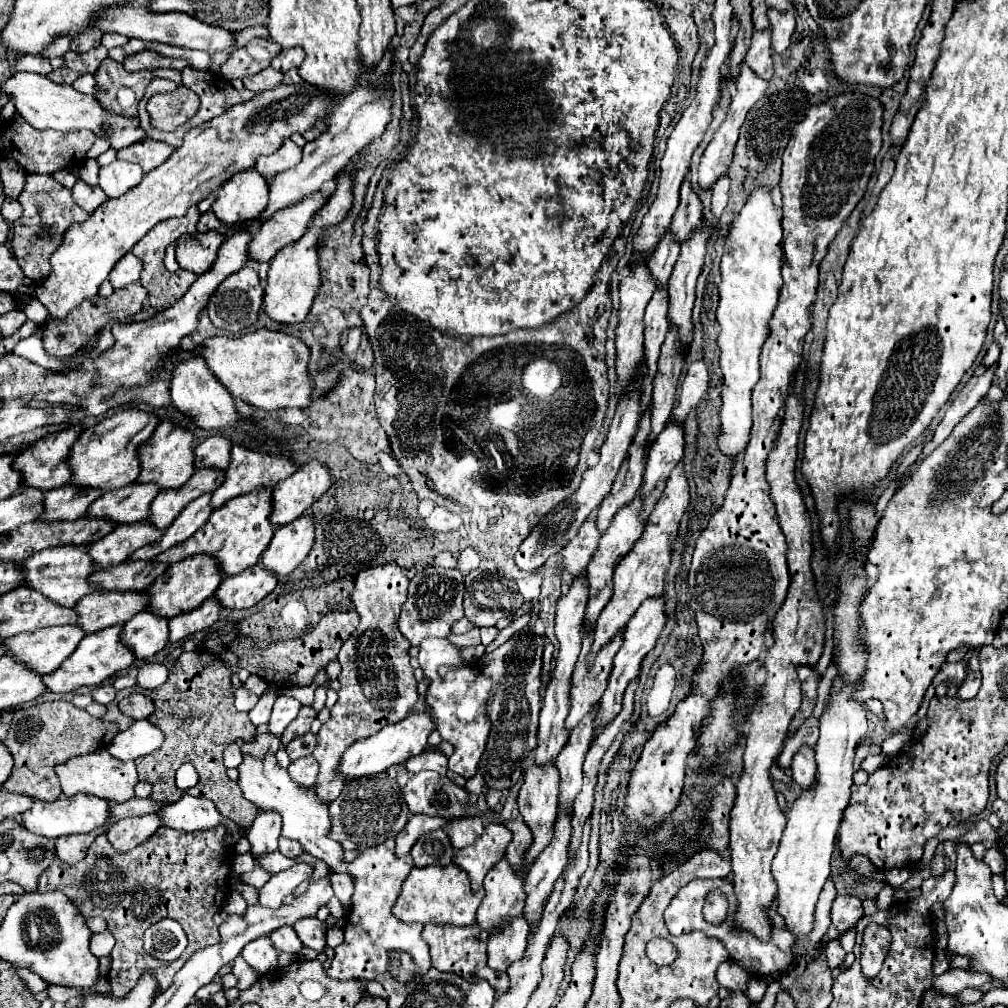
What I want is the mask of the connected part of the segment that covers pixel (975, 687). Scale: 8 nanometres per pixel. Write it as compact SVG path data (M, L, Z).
M968 668L964 687L960 687L956 697L962 700L969 700L974 698L977 695L977 692L979 692L981 680L982 677L980 672L974 672Z

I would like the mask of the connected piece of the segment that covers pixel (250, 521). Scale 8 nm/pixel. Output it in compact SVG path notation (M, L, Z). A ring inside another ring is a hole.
M255 490L251 494L233 498L227 502L221 510L213 510L209 516L209 522L197 530L187 542L181 542L167 552L159 554L155 562L167 562L175 564L195 554L207 554L217 560L221 572L225 576L235 576L251 566L255 566L263 554L263 550L269 546L275 526L269 522L271 514L271 490Z

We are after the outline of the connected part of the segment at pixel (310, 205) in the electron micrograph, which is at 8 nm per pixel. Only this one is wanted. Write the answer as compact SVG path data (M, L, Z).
M321 192L307 194L303 202L289 206L287 210L279 210L273 214L263 226L255 232L253 240L249 242L249 258L255 262L269 262L281 248L295 244L307 230L309 220L317 210L325 206Z

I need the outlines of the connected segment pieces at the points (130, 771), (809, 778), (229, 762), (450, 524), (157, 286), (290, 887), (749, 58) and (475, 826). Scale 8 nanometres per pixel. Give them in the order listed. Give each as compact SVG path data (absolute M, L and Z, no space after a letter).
M97 750L93 754L87 754L83 758L71 758L65 764L59 764L55 768L59 780L61 780L61 788L63 794L67 796L75 796L79 792L83 794L91 794L97 798L107 800L109 804L123 804L131 798L135 798L135 784L139 782L137 770L133 762L119 762L115 758L111 758L111 754L107 750Z
M803 744L791 760L791 776L793 780L803 788L811 788L815 784L815 772L817 772L817 764L815 764L815 752L811 746Z
M231 742L231 744L225 748L225 766L227 766L227 768L237 768L241 762L243 762L241 748L239 748L235 742Z
M437 506L431 512L431 516L425 518L425 524L435 532L451 532L451 530L457 530L461 526L461 518L457 514L451 514L449 510Z
M193 206L193 208L189 208L189 212L183 218L171 218L167 222L159 222L159 226L155 226L155 230L147 232L139 240L139 246L135 246L135 250L131 250L143 262L141 284L143 284L143 288L147 288L147 292L149 292L149 304L155 310L163 310L163 308L169 308L171 304L175 304L187 292L187 288L197 280L197 276L175 276L173 272L169 272L165 268L165 264L163 264L163 254L165 254L165 248L169 246L169 242L181 238L183 234L197 232L199 216L201 216L201 212L197 210L197 206Z
M295 864L289 870L275 874L263 888L259 888L259 904L267 908L279 908L283 898L293 894L293 890L311 876L313 868L309 864Z
M771 30L755 32L751 40L751 48L745 56L745 64L763 80L773 76L773 62L771 62Z
M467 816L467 818L459 818L447 824L445 828L451 844L455 850L461 850L469 844L473 844L481 834L483 834L483 822L477 816Z

